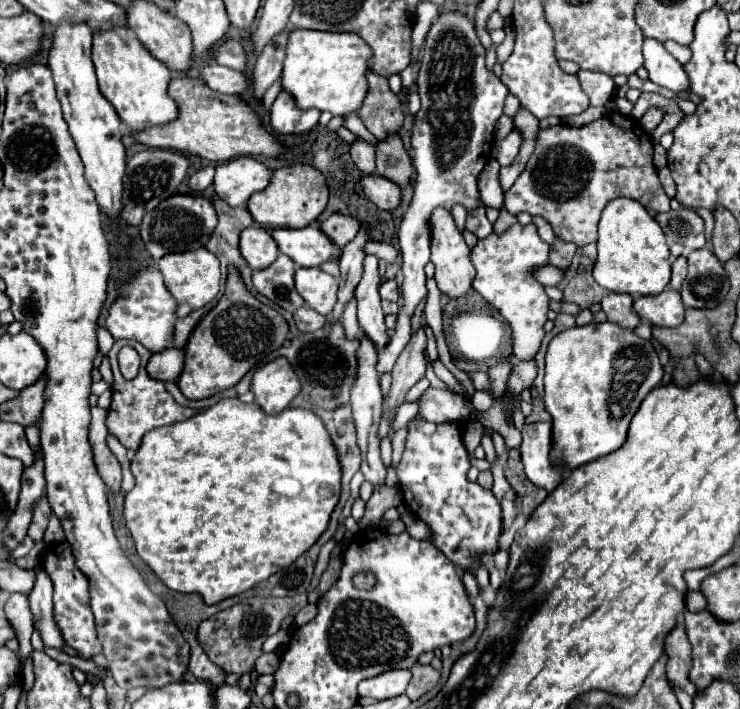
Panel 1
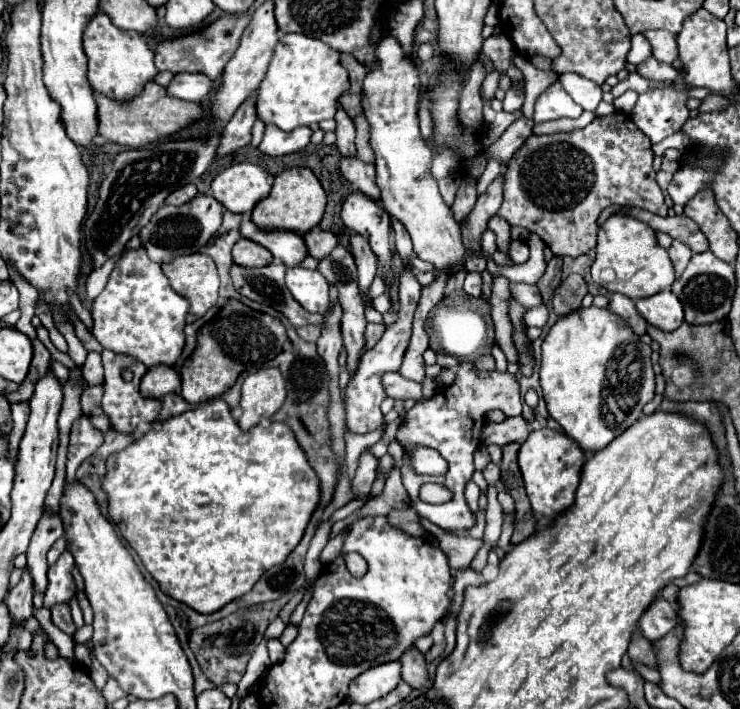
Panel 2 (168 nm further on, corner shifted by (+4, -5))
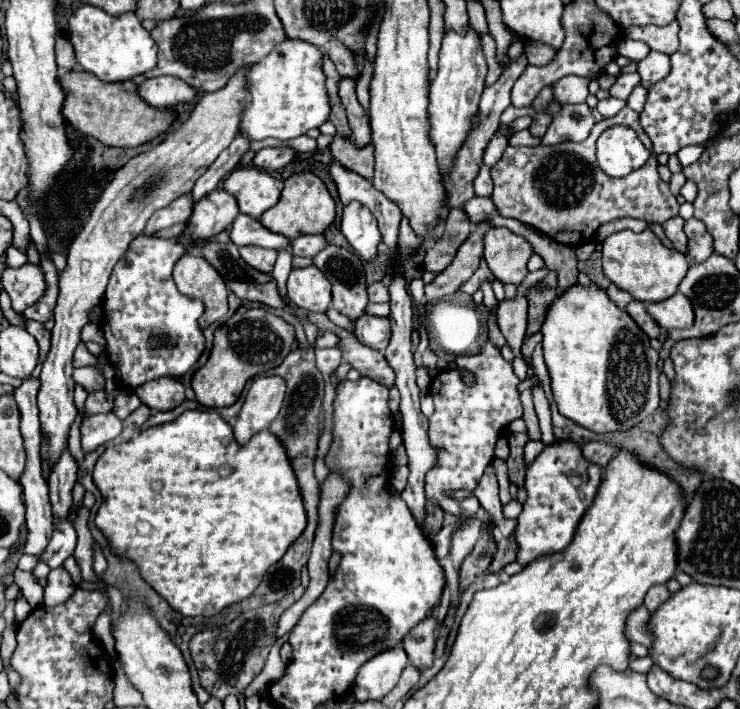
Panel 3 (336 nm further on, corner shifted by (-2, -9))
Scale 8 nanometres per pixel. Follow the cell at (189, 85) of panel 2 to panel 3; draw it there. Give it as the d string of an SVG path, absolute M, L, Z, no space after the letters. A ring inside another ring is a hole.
M159 76L149 78L139 86L139 94L157 108L169 108L181 102L191 102L199 94L191 84L175 78L175 76Z

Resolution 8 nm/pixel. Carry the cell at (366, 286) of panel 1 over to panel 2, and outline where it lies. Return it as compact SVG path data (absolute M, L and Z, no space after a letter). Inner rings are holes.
M351 234L349 242L351 242L351 252L353 252L353 256L355 256L357 272L359 272L361 296L365 298L367 288L369 288L369 284L373 282L373 278L375 278L375 274L377 274L377 256L375 256L373 250L369 248L369 242L365 240L365 236Z

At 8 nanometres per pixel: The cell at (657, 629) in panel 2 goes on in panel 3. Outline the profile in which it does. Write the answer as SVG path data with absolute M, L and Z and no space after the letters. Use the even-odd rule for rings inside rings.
M653 586L649 592L647 592L647 596L645 596L645 606L647 606L647 610L653 614L667 598L669 598L671 594L669 594L669 590L667 590L667 586Z

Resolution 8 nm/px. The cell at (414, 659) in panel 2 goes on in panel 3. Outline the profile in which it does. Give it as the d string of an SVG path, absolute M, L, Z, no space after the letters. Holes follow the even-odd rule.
M431 616L423 620L423 624L415 626L403 638L403 650L409 656L409 664L417 670L425 670L433 666L433 650L435 650L435 626L437 620Z

